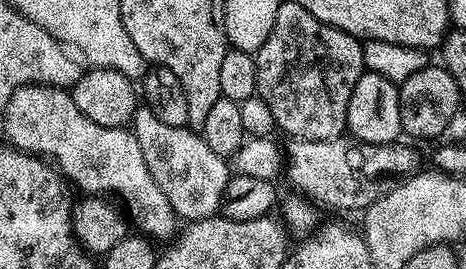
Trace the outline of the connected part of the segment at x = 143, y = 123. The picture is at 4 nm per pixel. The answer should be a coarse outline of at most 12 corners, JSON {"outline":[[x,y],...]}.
{"outline":[[136,107],[141,158],[180,221],[220,211],[228,161]]}

